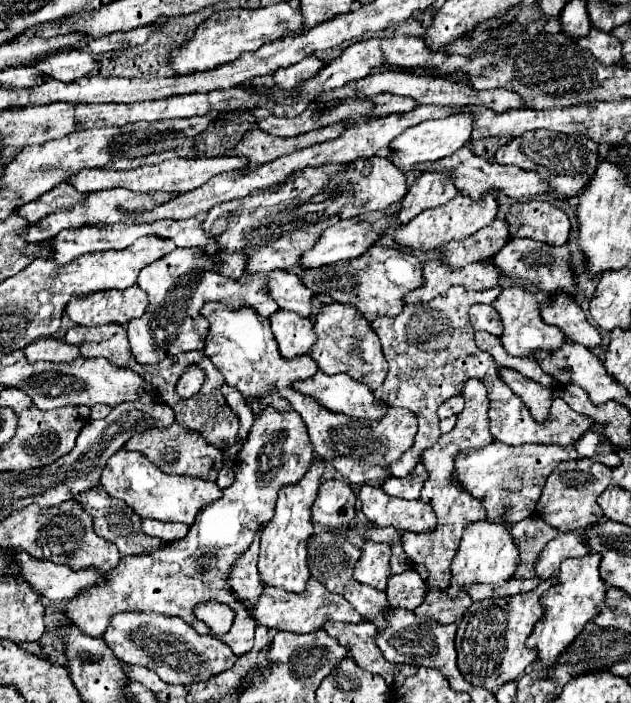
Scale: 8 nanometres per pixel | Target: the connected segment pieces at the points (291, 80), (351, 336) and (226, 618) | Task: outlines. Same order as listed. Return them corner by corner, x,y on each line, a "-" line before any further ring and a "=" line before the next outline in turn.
309,56
309,58
301,60
301,62
297,62
297,64
289,66
289,68
285,68
285,70
277,70
275,86
291,90
297,84
303,84
307,78
313,78
321,70
321,66
325,66
325,64
327,62
319,60
317,56
=
327,304
321,308
319,316
315,318
315,334
317,342
311,348
311,358
317,362
319,370
325,374
349,374
353,380
367,384
371,390
377,390
387,376
389,364
381,352
381,342
377,334
371,330
369,322
347,304
=
199,602
193,612
199,620
207,622
207,626
213,630
215,636
229,632
235,618
235,612
221,602

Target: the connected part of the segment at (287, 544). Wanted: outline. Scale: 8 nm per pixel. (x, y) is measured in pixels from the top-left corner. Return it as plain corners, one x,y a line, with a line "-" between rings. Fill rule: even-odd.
313,460
311,470
305,474
305,478
293,486
285,486
279,492
277,508
273,520
265,526
261,532
261,550
259,550
259,578
265,586
277,586
285,588
287,592
301,594
303,588
307,586
309,580
309,570
307,570
307,538
313,534
313,524
311,524
311,504
317,496
321,476
323,476
323,462

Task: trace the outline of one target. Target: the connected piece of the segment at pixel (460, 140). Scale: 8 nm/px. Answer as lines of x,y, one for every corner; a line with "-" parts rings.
455,114
455,116
443,118
443,120
421,122
417,126
407,128
403,134
399,134
399,138
395,138
391,142
391,148
389,148
391,160
401,172
411,172
421,162
435,162
435,160
447,158
453,152
457,152
471,138
471,130
473,130
471,114

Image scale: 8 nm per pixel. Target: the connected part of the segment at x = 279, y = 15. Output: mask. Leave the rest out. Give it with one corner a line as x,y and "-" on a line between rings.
279,2
275,6
259,10
221,10
213,14
203,26
197,28
193,38
183,44
181,50
173,50
169,66
179,74
191,74
197,70
211,70
219,64
233,62
243,52
253,52
267,42
285,38
287,34
303,34
303,14
299,12
299,2

